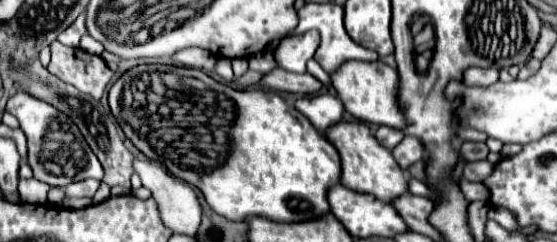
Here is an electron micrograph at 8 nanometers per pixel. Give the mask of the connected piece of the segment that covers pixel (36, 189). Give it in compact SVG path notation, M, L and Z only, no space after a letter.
M35 177L31 179L19 179L19 197L23 203L41 203L41 205L47 205L47 191L49 191L49 185L37 181Z

